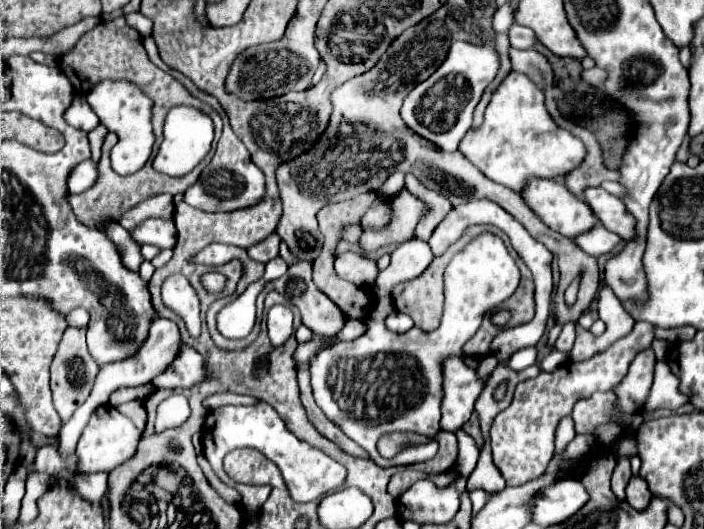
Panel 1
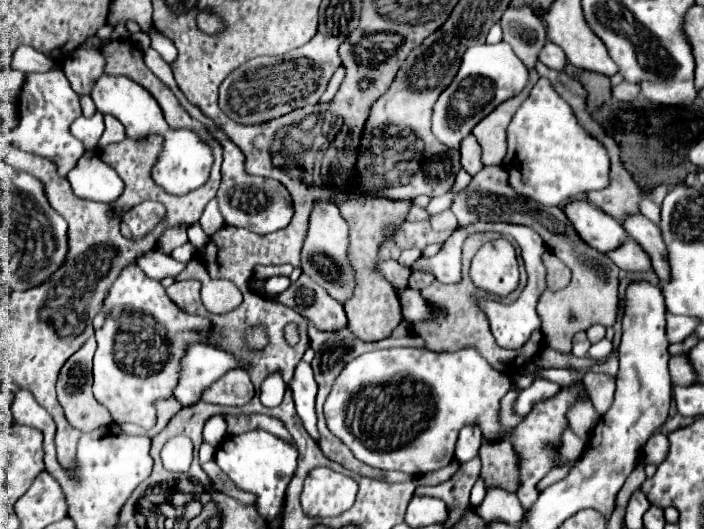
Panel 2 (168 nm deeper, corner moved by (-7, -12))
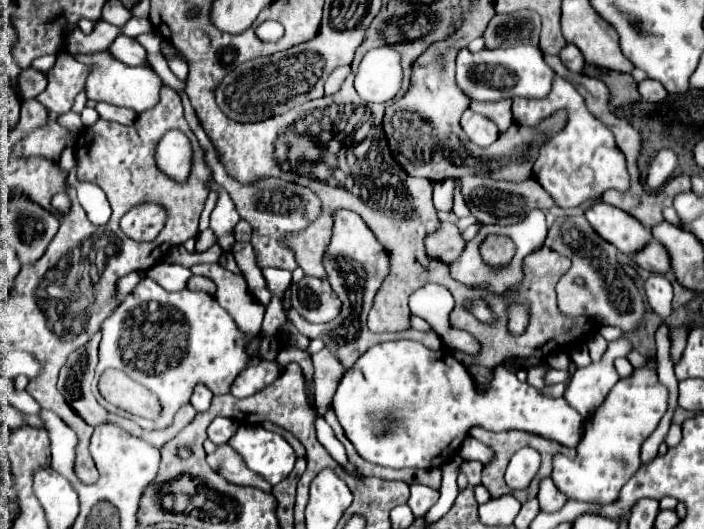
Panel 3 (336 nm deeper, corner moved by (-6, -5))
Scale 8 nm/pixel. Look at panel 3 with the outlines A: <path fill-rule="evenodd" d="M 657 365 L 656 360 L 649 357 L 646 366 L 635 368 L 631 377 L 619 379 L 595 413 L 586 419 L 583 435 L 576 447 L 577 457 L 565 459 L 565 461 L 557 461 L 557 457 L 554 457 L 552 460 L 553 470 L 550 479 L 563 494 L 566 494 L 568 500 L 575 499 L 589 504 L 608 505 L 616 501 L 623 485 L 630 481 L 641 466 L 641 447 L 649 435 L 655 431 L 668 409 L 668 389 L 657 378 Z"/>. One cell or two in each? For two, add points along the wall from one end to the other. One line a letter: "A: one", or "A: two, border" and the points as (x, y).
A: one

